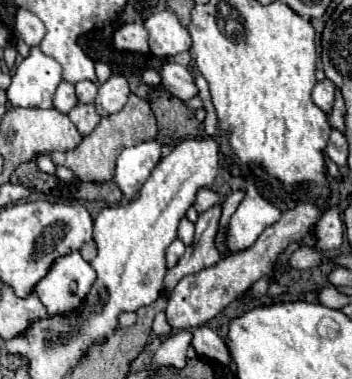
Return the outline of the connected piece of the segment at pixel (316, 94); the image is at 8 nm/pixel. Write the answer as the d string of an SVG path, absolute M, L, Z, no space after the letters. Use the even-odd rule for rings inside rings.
M324 79L324 81L318 81L314 91L312 91L312 101L324 111L324 113L330 113L332 111L332 105L334 105L334 91L336 91L336 85L330 81L330 79Z

